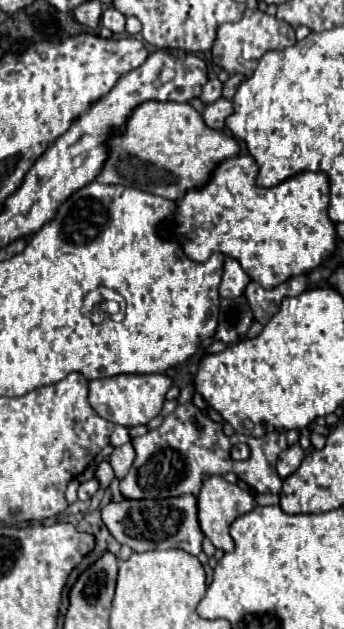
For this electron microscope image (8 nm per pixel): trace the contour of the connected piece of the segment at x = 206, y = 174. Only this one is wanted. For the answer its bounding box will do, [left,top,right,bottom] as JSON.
[97,102,237,200]

